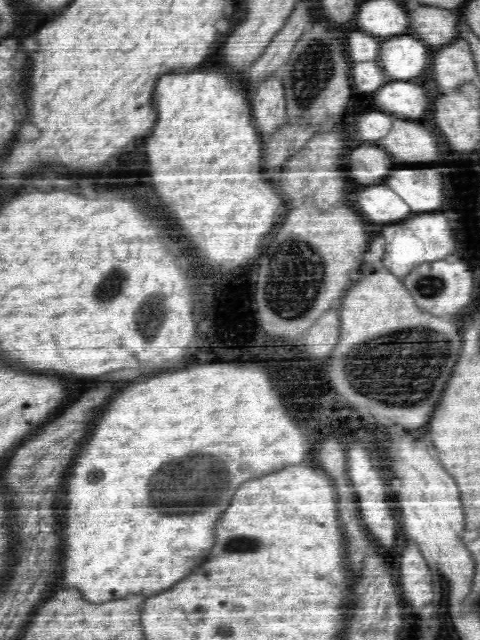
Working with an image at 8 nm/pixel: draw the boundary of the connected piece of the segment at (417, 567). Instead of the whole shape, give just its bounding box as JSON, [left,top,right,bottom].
[401,540,434,608]

